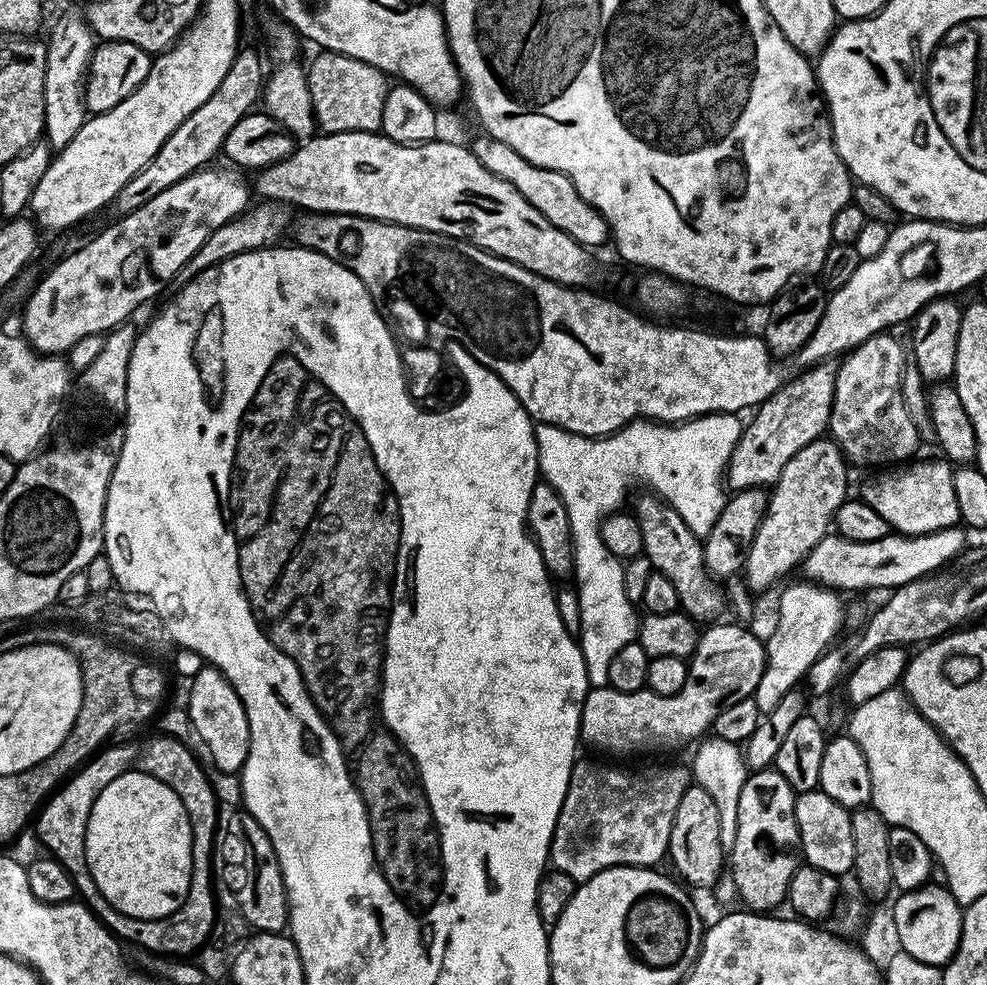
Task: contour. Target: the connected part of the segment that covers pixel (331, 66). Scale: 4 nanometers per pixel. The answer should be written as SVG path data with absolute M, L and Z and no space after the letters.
M321 51L306 68L308 89L312 95L315 123L321 133L329 132L380 132L382 106L390 80L374 64L367 64L337 52Z

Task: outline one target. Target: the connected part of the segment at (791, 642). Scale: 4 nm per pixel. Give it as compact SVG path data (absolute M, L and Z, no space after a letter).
M799 582L793 588L784 588L781 591L781 613L779 615L778 628L774 636L767 642L767 664L761 681L758 682L755 694L755 702L762 714L770 713L778 702L782 702L784 695L793 691L805 679L812 664L833 643L831 641L840 632L840 627L846 624L846 604L843 604L841 593L831 588L821 588L820 585L811 582Z

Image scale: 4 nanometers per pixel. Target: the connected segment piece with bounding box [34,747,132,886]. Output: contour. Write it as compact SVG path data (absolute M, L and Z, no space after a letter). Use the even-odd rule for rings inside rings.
M107 748L97 751L67 783L57 787L39 809L34 820L34 831L40 837L43 851L67 870L77 886L89 883L92 879L86 858L86 826L90 818L90 810L98 794L102 794L102 790L106 790L106 786L110 786L114 778L129 771L131 765L128 764L132 760L130 749Z

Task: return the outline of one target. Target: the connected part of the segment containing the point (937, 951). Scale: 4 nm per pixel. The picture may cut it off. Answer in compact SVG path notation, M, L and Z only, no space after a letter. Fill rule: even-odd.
M929 882L921 888L900 892L895 897L893 910L901 949L918 962L943 966L958 950L964 914L961 904L949 894L947 887L937 884Z

